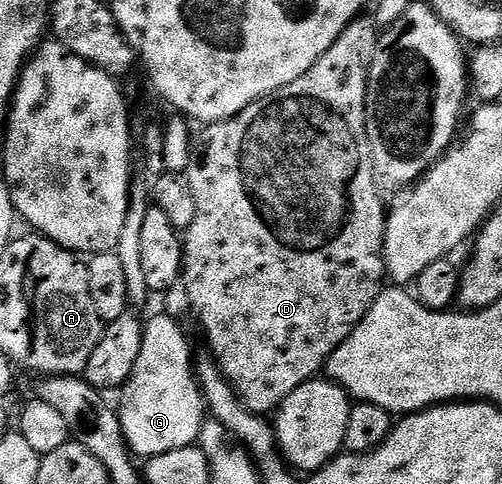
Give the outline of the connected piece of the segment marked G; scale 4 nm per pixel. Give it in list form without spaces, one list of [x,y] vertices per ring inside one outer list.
[[[158,312],[158,315],[145,321],[139,359],[136,360],[132,376],[118,394],[120,400],[118,406],[116,402],[116,413],[120,420],[121,431],[124,432],[127,449],[144,460],[163,455],[164,452],[195,445],[208,418],[205,399],[194,377],[194,355],[192,356],[190,352],[190,342],[178,325],[180,324],[177,319],[165,312]]]

